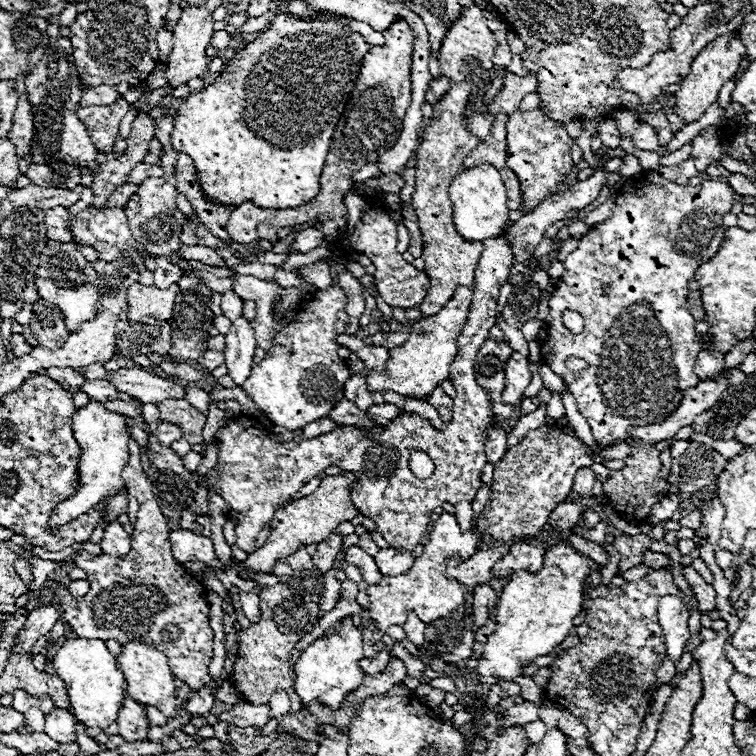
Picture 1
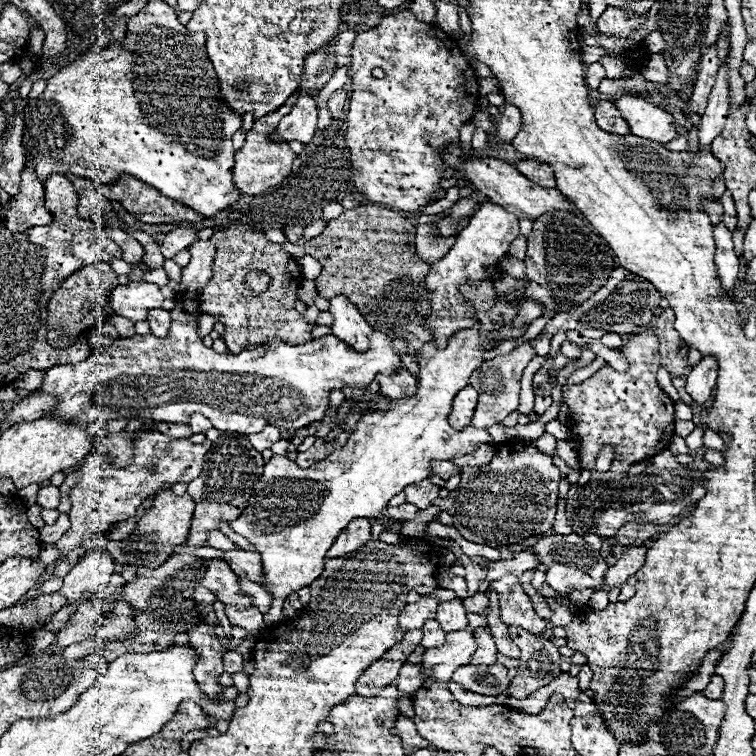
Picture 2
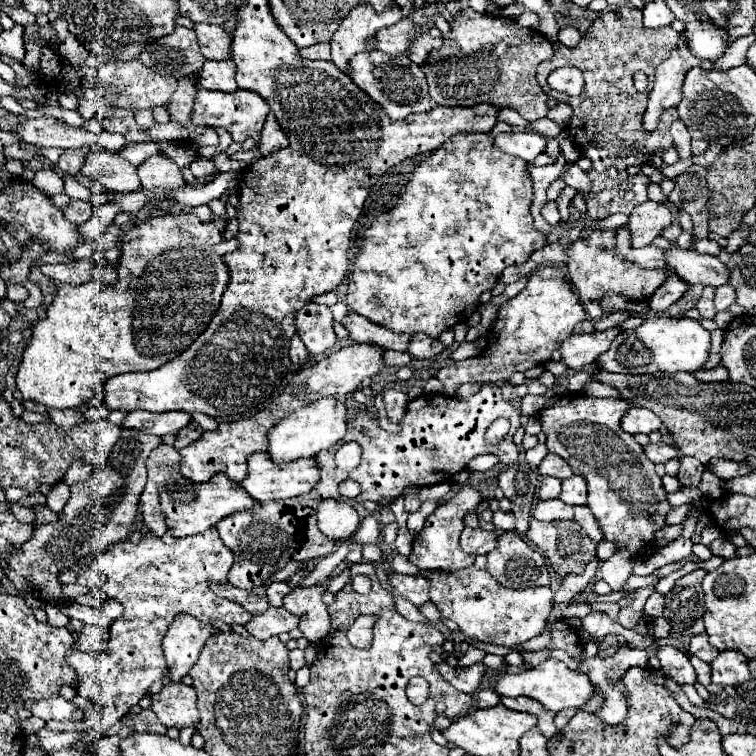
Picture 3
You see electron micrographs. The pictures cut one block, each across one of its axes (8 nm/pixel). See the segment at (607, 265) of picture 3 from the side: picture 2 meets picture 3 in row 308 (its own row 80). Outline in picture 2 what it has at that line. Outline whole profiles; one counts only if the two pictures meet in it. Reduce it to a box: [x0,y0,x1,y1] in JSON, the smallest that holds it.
[586,64,606,86]

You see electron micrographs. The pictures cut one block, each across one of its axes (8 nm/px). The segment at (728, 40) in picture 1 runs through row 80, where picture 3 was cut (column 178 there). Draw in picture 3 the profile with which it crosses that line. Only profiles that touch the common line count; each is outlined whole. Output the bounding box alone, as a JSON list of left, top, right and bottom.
[150,682,198,728]

